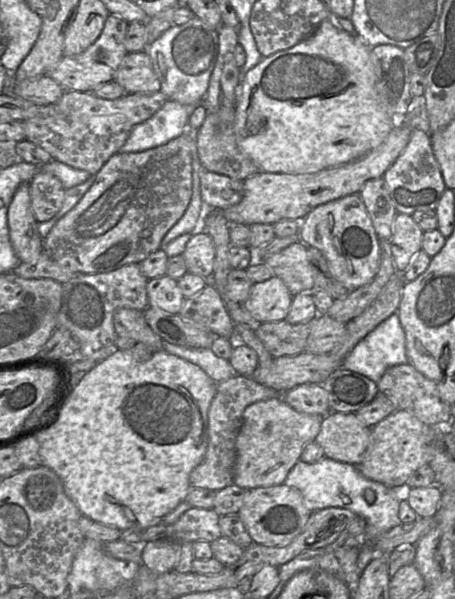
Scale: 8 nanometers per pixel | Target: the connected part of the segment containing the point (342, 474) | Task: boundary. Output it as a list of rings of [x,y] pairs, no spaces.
[[[328,457],[311,464],[300,459],[287,475],[285,484],[302,494],[305,505],[311,512],[340,507],[365,519],[367,524],[365,542],[372,542],[377,536],[402,523],[399,518],[399,506],[402,499],[405,499],[402,488],[389,488],[382,483],[367,479],[357,466]]]

